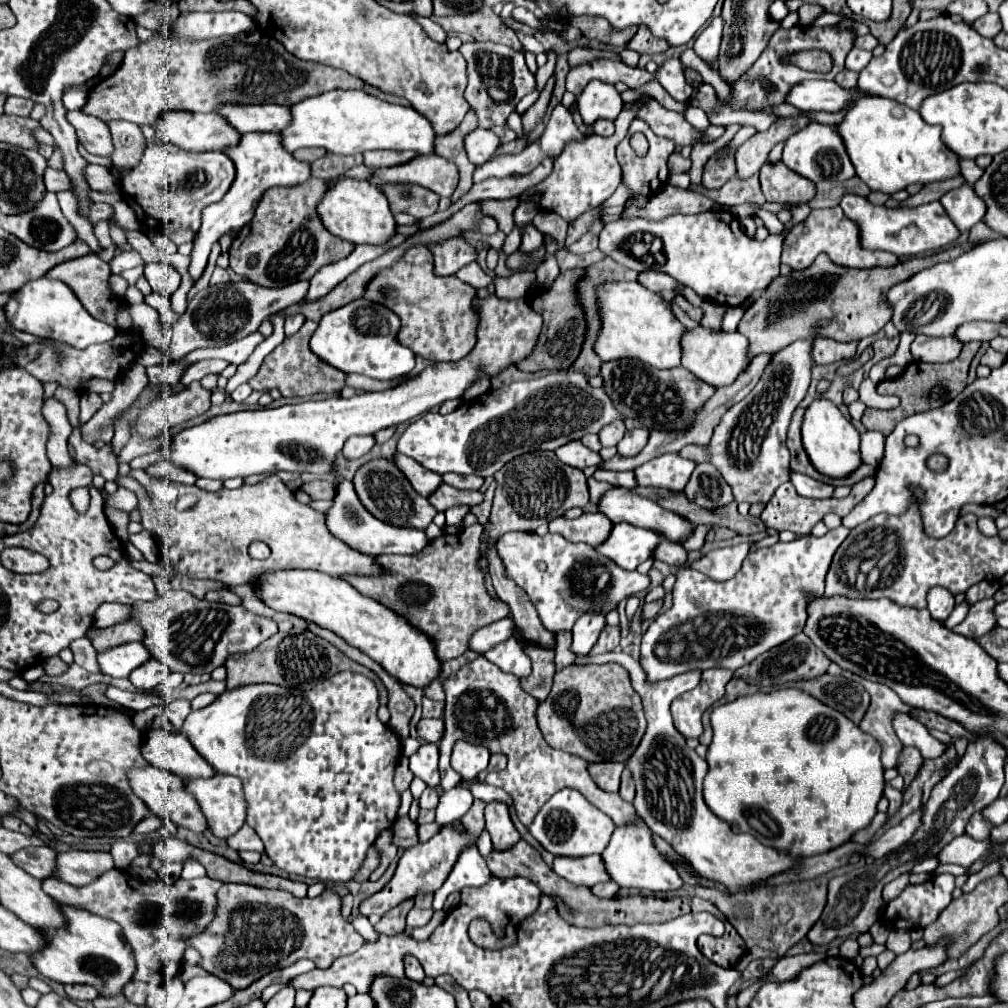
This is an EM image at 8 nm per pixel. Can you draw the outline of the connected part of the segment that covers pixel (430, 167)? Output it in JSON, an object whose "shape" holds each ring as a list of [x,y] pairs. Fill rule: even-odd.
{"shape":[[[419,155],[405,165],[379,169],[377,175],[371,179],[373,185],[381,185],[383,181],[417,183],[441,197],[451,197],[459,183],[459,167],[439,155]]]}

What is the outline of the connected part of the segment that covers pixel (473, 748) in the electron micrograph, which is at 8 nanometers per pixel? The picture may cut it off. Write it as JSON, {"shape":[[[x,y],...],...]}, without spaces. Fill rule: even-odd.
{"shape":[[[455,741],[453,755],[451,755],[451,767],[467,781],[475,781],[475,777],[487,769],[489,763],[489,751],[483,745],[473,745],[467,741]]]}

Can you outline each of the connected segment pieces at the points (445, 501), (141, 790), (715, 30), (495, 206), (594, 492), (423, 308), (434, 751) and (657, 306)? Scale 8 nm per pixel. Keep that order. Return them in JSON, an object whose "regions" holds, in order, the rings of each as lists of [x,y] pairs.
{"regions":[[[[441,483],[439,489],[429,497],[429,503],[435,505],[437,511],[445,511],[449,507],[457,507],[457,505],[467,505],[467,507],[475,507],[483,501],[483,493],[481,491],[459,491],[447,483]]],[[[145,765],[145,767],[139,767],[139,769],[129,769],[129,771],[127,771],[127,779],[129,779],[129,785],[131,785],[133,793],[135,793],[135,795],[151,809],[151,813],[155,813],[157,817],[169,819],[171,823],[181,825],[181,827],[187,827],[187,829],[197,831],[197,833],[207,831],[207,823],[205,823],[205,817],[203,817],[199,805],[197,805],[195,799],[183,789],[181,779],[175,777],[173,773],[163,771],[163,769],[159,769],[159,767]]],[[[715,17],[707,29],[697,37],[693,49],[695,53],[705,59],[705,61],[713,61],[717,59],[717,53],[719,53],[719,43],[721,43],[721,31],[723,31],[723,19],[721,17]]],[[[509,199],[503,203],[501,201],[481,201],[481,205],[483,205],[483,213],[493,217],[505,235],[509,235],[513,231],[513,227],[515,227],[513,209],[515,209],[515,205],[519,205],[517,199]]],[[[589,477],[589,493],[591,493],[591,501],[593,501],[593,505],[597,505],[597,497],[601,497],[607,489],[611,489],[611,485],[609,483],[603,483],[603,481],[597,481],[597,479],[593,479],[593,477]]],[[[413,245],[407,249],[407,253],[393,265],[383,271],[379,271],[365,287],[365,299],[387,305],[399,319],[401,319],[401,333],[399,341],[407,347],[411,347],[413,353],[433,361],[459,361],[463,359],[473,347],[475,347],[475,331],[477,331],[477,311],[473,309],[473,301],[477,297],[477,289],[459,281],[455,275],[451,277],[437,277],[433,273],[433,255],[425,245]]],[[[423,743],[411,757],[409,757],[409,769],[415,777],[423,779],[429,787],[439,785],[439,747],[435,743]]],[[[605,281],[597,285],[597,313],[601,319],[601,329],[593,343],[593,351],[601,357],[601,361],[631,357],[641,359],[643,363],[649,363],[657,369],[673,369],[681,365],[681,337],[685,327],[675,319],[669,303],[659,293],[647,291],[637,281]]]]}

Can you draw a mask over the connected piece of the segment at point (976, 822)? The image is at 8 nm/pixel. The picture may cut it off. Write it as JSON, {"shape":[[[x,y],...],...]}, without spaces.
{"shape":[[[977,811],[977,813],[969,819],[969,823],[967,823],[967,827],[965,827],[965,833],[971,835],[973,839],[985,841],[985,839],[989,839],[991,829],[993,829],[993,823],[989,823],[989,821],[983,817],[983,811]]]}

